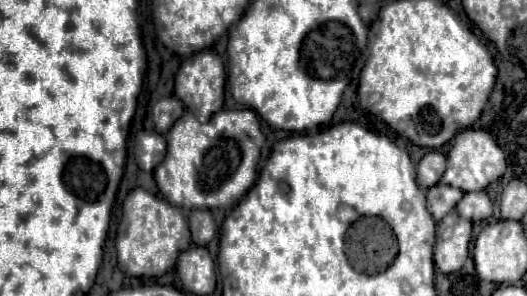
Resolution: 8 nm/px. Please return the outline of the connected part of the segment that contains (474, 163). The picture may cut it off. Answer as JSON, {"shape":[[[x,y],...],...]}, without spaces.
{"shape":[[[461,130],[453,138],[453,148],[447,154],[447,170],[441,178],[441,184],[449,184],[453,188],[459,188],[463,192],[473,192],[473,190],[485,190],[491,182],[499,180],[505,172],[505,154],[499,148],[497,140],[485,132],[485,130]]]}

